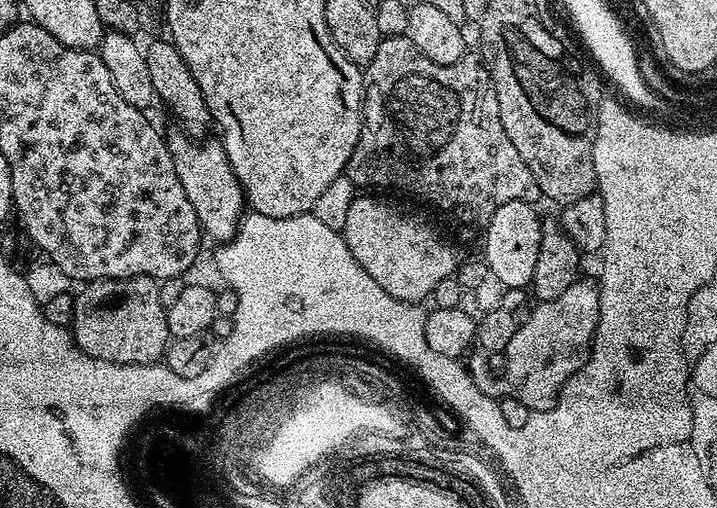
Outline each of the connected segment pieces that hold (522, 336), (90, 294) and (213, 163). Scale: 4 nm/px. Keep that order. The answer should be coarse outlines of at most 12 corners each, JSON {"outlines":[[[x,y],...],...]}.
{"outlines":[[[577,278],[517,323],[507,395],[533,412],[587,362],[600,289]],[[89,280],[72,338],[115,364],[155,364],[170,337],[161,285]],[[167,137],[200,231],[236,237],[246,212],[219,139]]]}

